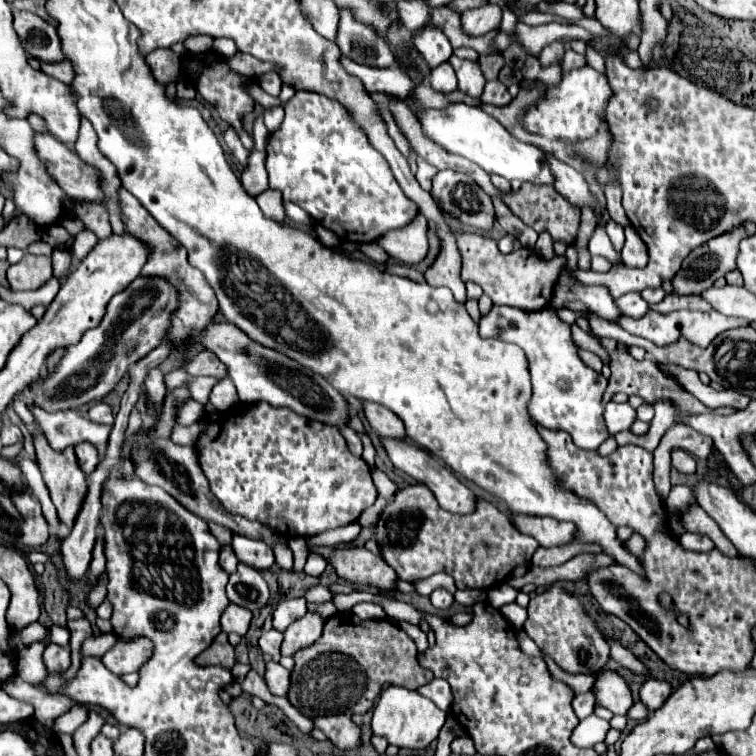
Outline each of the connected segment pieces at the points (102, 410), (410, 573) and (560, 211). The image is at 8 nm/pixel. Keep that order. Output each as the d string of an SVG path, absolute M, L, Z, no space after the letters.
M98 402L94 404L90 410L88 410L88 416L92 422L98 422L98 424L114 424L114 416L112 416L112 410L108 404L104 402Z
M412 484L396 492L394 500L384 508L378 520L376 540L382 548L382 558L396 570L400 580L414 582L420 578L428 578L436 572L446 572L456 580L458 590L466 590L466 588L488 590L496 582L498 584L506 582L516 566L530 566L532 554L538 548L538 542L532 536L518 532L508 520L508 516L502 514L488 500L478 498L478 508L472 514L452 514L440 508L432 490L424 484Z
M478 168L478 186L482 190L486 190L490 196L500 196L506 206L528 226L532 226L536 232L550 232L550 236L554 240L562 240L566 244L572 244L578 232L578 224L580 224L580 210L574 208L570 202L566 202L552 186L534 186L534 184L522 184L520 192L510 192L508 196L502 196L490 182L490 176Z

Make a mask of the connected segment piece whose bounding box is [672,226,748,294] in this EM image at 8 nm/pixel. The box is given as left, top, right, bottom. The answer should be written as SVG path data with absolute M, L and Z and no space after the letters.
M738 226L692 250L684 260L682 270L672 280L676 294L700 294L710 288L716 278L722 278L726 272L734 270L738 244L746 236L746 228Z

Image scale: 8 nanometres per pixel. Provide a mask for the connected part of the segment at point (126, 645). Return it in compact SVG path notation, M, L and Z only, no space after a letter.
M146 636L130 640L116 638L116 644L102 656L102 662L110 672L124 676L128 672L138 672L140 666L152 658L152 652L154 644Z

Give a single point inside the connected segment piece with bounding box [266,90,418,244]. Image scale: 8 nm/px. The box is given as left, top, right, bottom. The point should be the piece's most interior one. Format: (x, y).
(318, 159)

